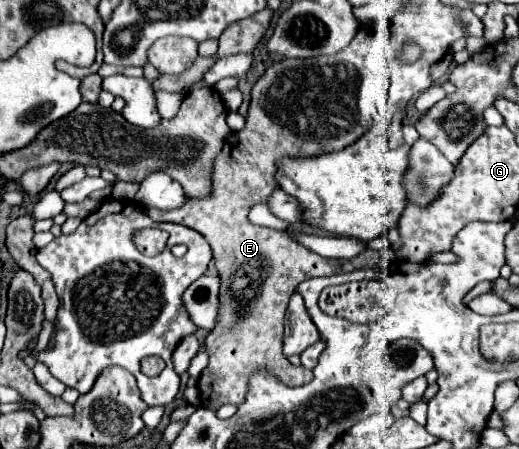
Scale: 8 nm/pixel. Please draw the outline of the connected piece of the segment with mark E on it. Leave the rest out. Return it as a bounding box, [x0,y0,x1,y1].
[144,32,408,411]

